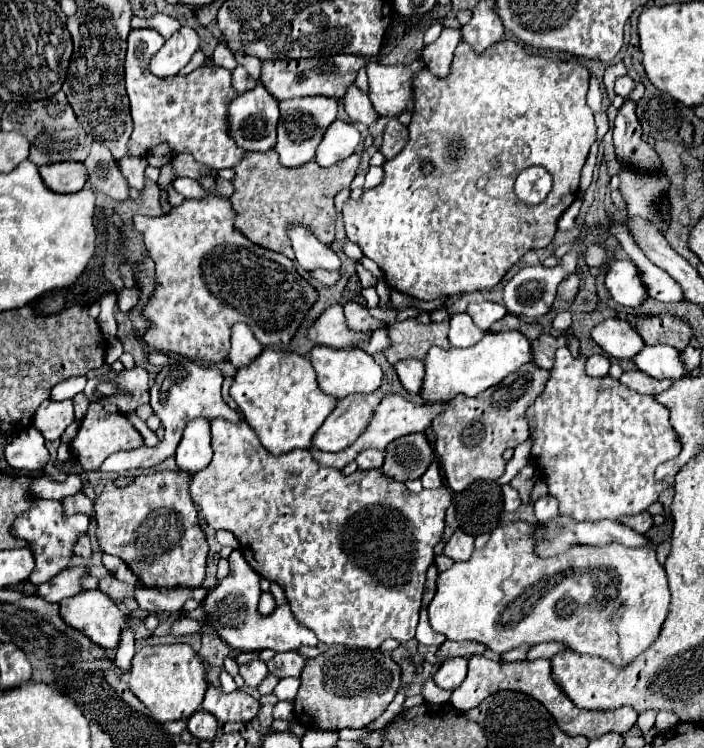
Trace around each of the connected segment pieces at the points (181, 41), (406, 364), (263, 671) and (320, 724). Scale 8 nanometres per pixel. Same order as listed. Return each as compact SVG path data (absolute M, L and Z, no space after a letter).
M183 26L153 56L151 72L155 76L161 76L161 78L163 76L175 76L191 60L191 56L199 50L199 42L201 42L199 34L193 28Z
M403 360L395 364L397 376L403 384L403 388L409 394L419 394L421 386L423 386L423 378L425 378L425 366L419 360Z
M253 660L253 662L245 664L245 666L239 666L239 674L243 676L243 680L245 680L247 686L253 686L253 688L255 688L255 686L259 686L261 680L269 674L269 670L267 670L265 662Z
M331 646L313 660L307 660L301 672L301 686L295 696L295 720L305 728L343 730L363 728L379 718L399 690L401 670L387 652L349 650Z

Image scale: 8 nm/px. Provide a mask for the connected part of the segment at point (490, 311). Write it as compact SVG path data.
M481 302L481 304L469 304L467 308L469 316L473 318L473 322L483 330L487 332L491 328L493 322L501 320L505 316L505 306L503 304L497 304L497 302Z

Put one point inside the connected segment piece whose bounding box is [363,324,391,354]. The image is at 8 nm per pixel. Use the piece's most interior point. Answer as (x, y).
(379, 342)

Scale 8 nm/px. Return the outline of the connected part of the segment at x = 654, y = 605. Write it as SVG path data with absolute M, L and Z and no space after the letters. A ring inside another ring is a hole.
M523 520L499 524L491 532L489 542L481 550L475 550L469 560L455 562L449 570L441 572L439 578L437 578L435 598L429 604L429 608L427 608L431 628L435 632L447 636L447 640L473 640L473 642L485 644L489 650L493 650L497 654L509 652L509 650L519 648L523 644L533 648L533 646L543 644L543 642L561 642L561 644L565 644L567 650L573 650L577 654L605 658L613 666L627 666L629 662L635 662L635 658L639 654L643 654L643 650L647 650L657 640L657 636L661 632L661 626L663 626L663 622L667 618L667 612L669 612L671 594L669 594L667 574L665 574L665 568L655 558L655 548L651 548L651 546L647 546L647 548L627 548L627 546L611 542L609 546L571 546L565 554L557 554L553 558L537 558L537 552L533 550L533 530L537 530L537 524L523 522Z

